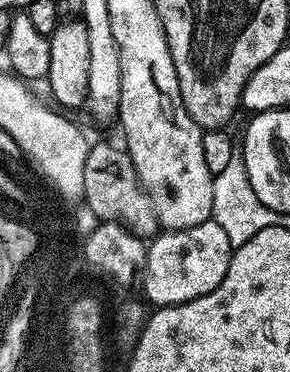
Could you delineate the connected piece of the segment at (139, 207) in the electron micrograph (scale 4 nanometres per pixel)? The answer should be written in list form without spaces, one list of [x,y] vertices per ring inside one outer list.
[[[104,142],[93,143],[89,147],[83,174],[82,200],[100,222],[117,220],[141,238],[157,235],[158,225],[156,215],[152,212],[152,203],[140,186],[134,162],[123,147],[111,148]]]

